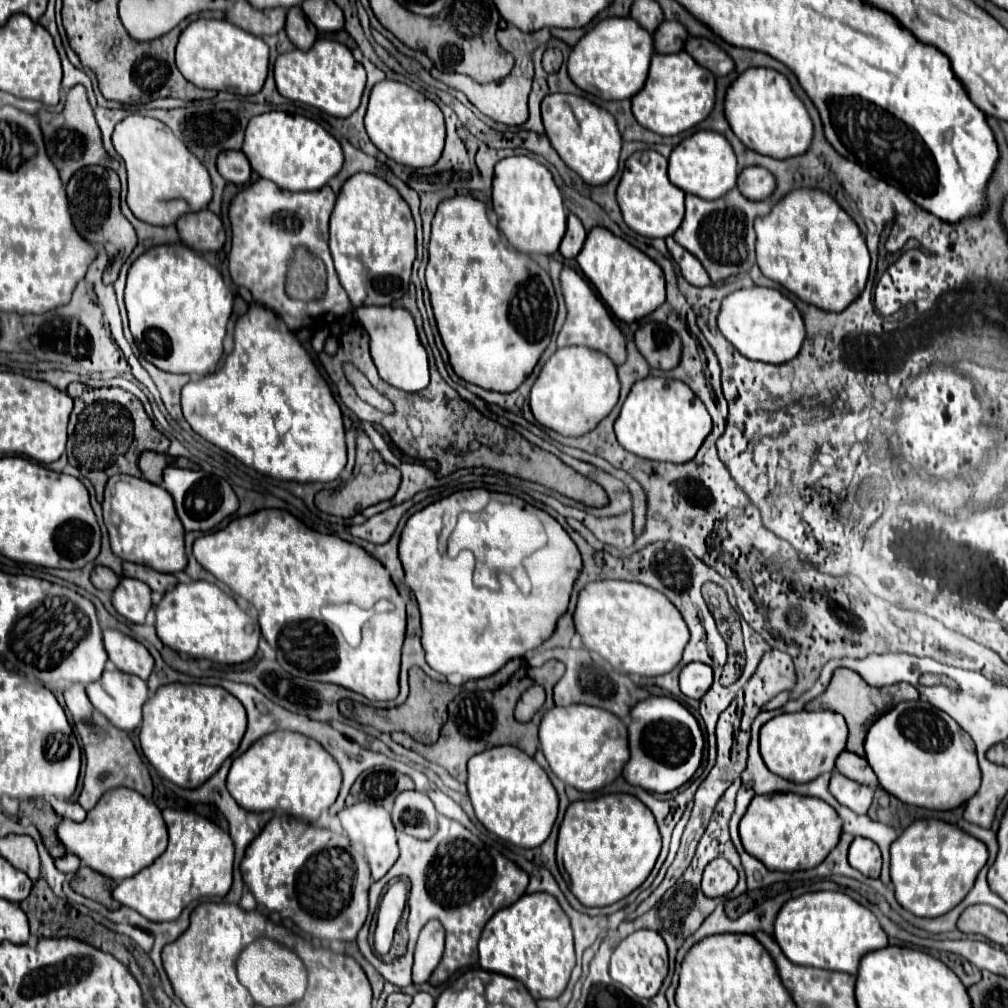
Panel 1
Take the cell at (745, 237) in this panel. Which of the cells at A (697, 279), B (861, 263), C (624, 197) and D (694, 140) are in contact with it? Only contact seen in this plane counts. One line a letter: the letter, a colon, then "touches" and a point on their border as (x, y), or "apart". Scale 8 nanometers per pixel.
A: touches (693, 257)
B: touches (755, 233)
C: touches (683, 215)
D: touches (709, 199)

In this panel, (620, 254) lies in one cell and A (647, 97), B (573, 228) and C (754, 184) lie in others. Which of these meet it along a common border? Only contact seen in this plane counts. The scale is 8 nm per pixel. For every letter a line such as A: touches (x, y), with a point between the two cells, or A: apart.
A: apart
B: touches (582, 246)
C: apart

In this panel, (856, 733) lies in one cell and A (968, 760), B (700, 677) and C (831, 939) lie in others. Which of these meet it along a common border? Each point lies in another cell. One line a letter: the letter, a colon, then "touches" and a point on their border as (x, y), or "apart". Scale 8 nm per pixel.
A: touches (872, 724)
B: apart
C: apart

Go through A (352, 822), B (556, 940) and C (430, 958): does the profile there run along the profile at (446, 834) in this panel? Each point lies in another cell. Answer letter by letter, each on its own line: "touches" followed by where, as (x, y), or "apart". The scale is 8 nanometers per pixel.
A: touches (396, 859)
B: touches (487, 922)
C: touches (416, 943)

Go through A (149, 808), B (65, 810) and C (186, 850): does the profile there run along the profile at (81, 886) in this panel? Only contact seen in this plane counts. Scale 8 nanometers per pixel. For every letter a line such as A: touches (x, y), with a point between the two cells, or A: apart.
A: touches (100, 873)
B: apart
C: touches (114, 897)

